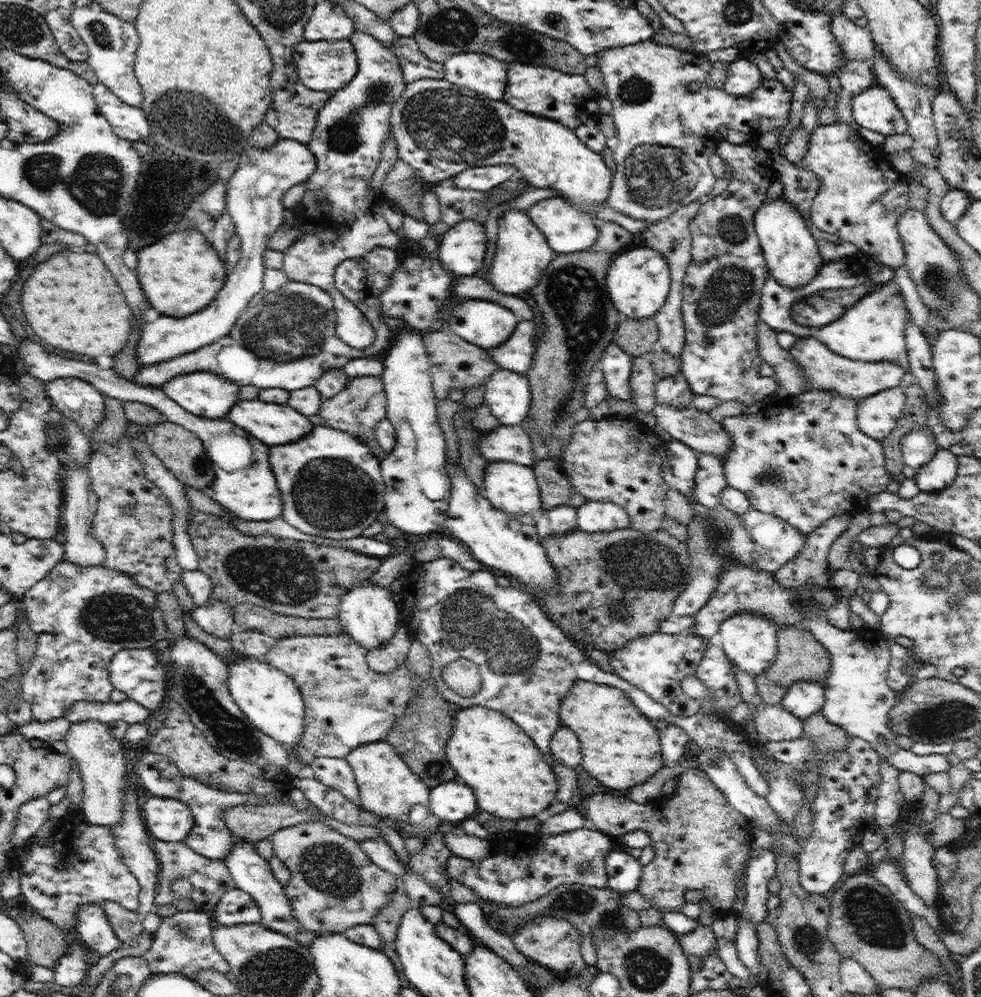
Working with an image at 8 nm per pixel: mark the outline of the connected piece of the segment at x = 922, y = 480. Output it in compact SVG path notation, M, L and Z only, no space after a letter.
M939 446L932 460L916 471L914 480L918 490L930 493L952 486L957 475L957 466L957 456Z

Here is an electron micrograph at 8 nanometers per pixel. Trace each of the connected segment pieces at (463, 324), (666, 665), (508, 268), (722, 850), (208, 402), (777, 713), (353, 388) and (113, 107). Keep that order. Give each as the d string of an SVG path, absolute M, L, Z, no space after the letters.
M465 299L452 310L450 317L450 331L470 344L482 349L496 349L503 342L510 339L520 319L510 309L488 300Z
M656 631L654 634L640 635L624 648L610 652L610 663L618 677L644 690L650 698L665 706L674 717L692 716L700 712L701 704L681 689L681 683L689 674L695 674L706 654L709 645L707 642L709 639L692 632L666 634Z
M507 209L498 219L498 226L496 251L492 263L486 274L482 273L482 268L477 275L486 280L496 291L518 297L538 285L540 275L556 257L556 252L550 248L544 234L532 222L526 210Z
M700 768L686 769L678 779L678 788L672 797L659 797L649 803L636 803L612 792L591 795L586 801L586 819L591 827L613 838L638 830L648 834L656 849L656 856L652 862L642 866L637 889L661 912L682 912L686 904L684 892L702 890L705 900L712 904L718 913L730 913L736 892L745 884L743 865L749 860L748 851L752 843L754 826L727 802L722 792Z
M196 371L171 378L161 388L174 402L196 416L226 419L230 409L239 401L239 385L212 371Z
M742 701L731 712L730 718L734 722L752 719L759 736L766 742L782 742L804 736L803 721L788 712L781 703L772 705L763 702L749 706Z
M354 377L349 379L344 390L332 398L324 398L319 415L325 426L349 434L352 442L366 443L366 438L376 440L374 430L387 421L386 393L381 377Z
M102 84L93 86L93 97L113 131L120 138L134 142L150 134L147 114L144 114L140 107L126 104Z

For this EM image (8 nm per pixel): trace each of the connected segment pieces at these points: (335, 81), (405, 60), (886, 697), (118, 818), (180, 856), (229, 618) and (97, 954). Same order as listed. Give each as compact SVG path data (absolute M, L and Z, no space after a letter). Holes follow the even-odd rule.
M349 39L340 41L307 41L294 45L293 59L302 85L310 90L333 93L347 86L357 73L357 56Z
M397 36L389 49L396 55L403 72L403 79L407 83L419 78L445 78L443 64L430 60L419 49L414 37Z
M809 582L806 586L800 584L796 588L801 596L801 611L805 614L800 625L810 631L814 635L814 638L816 638L818 642L821 642L821 644L824 645L824 648L831 654L831 670L829 671L829 675L824 686L825 703L821 708L823 715L832 724L838 725L841 729L846 730L850 736L856 736L866 742L869 742L870 746L874 750L877 750L881 756L885 756L885 759L890 763L890 765L900 772L913 772L923 778L925 775L930 775L934 772L948 771L952 768L952 766L956 766L960 761L962 761L962 759L958 758L958 756L956 756L953 752L946 755L932 753L920 756L914 754L911 750L900 748L896 741L896 734L889 727L889 723L887 722L887 716L891 711L891 708L895 705L894 702L896 702L896 692L895 690L892 690L887 683L887 674L891 661L891 652L887 645L888 640L876 630L869 632L868 629L862 630L862 632L848 629L840 630L833 624L830 624L828 619L823 615L823 612L819 610L819 606L815 604L815 600L813 600L813 594L818 589L825 588L826 586L819 586L812 582Z
M85 720L71 723L63 740L68 747L68 754L79 767L83 782L82 809L88 823L108 826L122 823L128 761L120 739L112 735L108 723Z
M152 839L153 850L158 857L159 862L159 879L158 890L156 893L156 905L152 912L157 913L159 906L170 904L178 911L194 910L194 912L212 913L218 905L218 901L226 892L237 888L236 881L232 878L224 860L214 860L197 854L194 850L188 848L184 841L165 842L159 839ZM180 877L186 877L193 886L191 896L177 896L171 889L173 880Z
M221 600L207 602L190 613L198 626L216 638L230 640L237 629L233 621L233 609Z
M86 905L78 910L77 931L91 959L100 958L121 945L113 926L108 922L103 906Z

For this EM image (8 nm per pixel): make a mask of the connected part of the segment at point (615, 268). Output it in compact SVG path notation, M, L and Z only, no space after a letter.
M643 243L632 245L614 256L607 272L608 295L620 317L646 321L664 307L670 292L671 274L668 261L657 250Z

